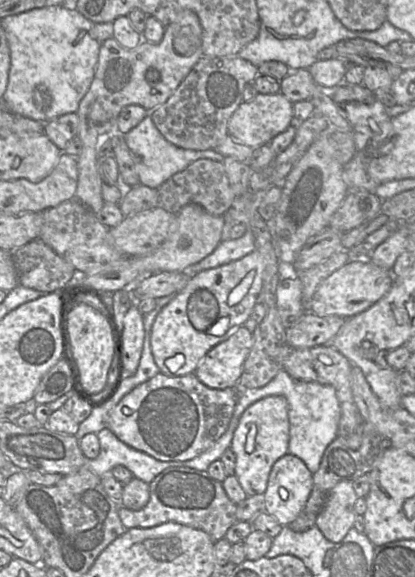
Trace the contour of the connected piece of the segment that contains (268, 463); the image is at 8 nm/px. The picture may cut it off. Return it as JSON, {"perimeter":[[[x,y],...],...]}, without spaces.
{"perimeter":[[[268,396],[250,405],[240,418],[230,448],[236,456],[234,475],[247,497],[265,493],[273,464],[288,453],[288,409],[288,401],[284,396]]]}

